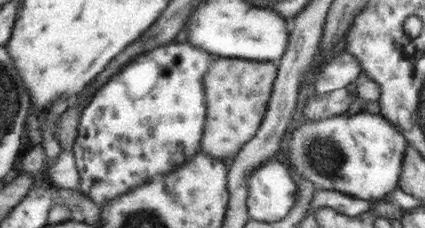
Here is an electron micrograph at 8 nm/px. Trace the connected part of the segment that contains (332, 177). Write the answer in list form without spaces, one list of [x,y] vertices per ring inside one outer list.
[[[361,111],[320,120],[302,120],[289,133],[287,159],[296,175],[309,179],[316,189],[335,190],[357,199],[379,199],[387,195],[402,173],[406,139],[384,116]]]

